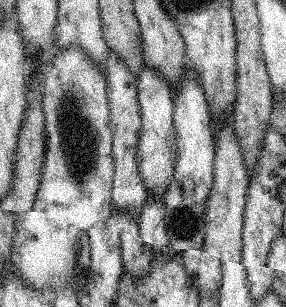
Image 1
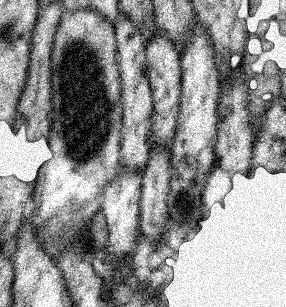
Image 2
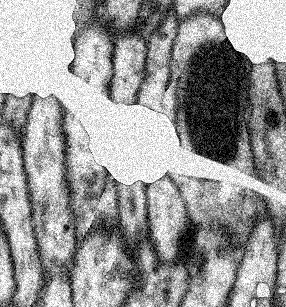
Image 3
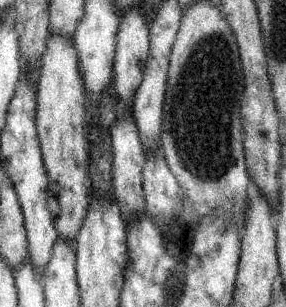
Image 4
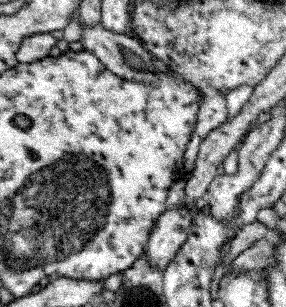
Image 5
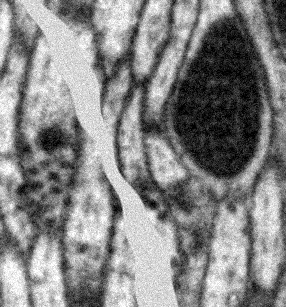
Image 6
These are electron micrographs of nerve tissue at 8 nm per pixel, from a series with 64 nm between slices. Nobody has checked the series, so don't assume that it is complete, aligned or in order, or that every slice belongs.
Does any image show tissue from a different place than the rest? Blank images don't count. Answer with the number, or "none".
5

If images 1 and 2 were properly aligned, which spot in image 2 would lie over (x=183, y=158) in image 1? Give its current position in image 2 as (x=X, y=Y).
(x=188, y=138)

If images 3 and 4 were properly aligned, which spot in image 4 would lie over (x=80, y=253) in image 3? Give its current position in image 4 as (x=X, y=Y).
(x=82, y=245)

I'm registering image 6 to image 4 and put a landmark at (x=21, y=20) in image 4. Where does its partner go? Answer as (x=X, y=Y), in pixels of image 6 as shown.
(x=14, y=22)

